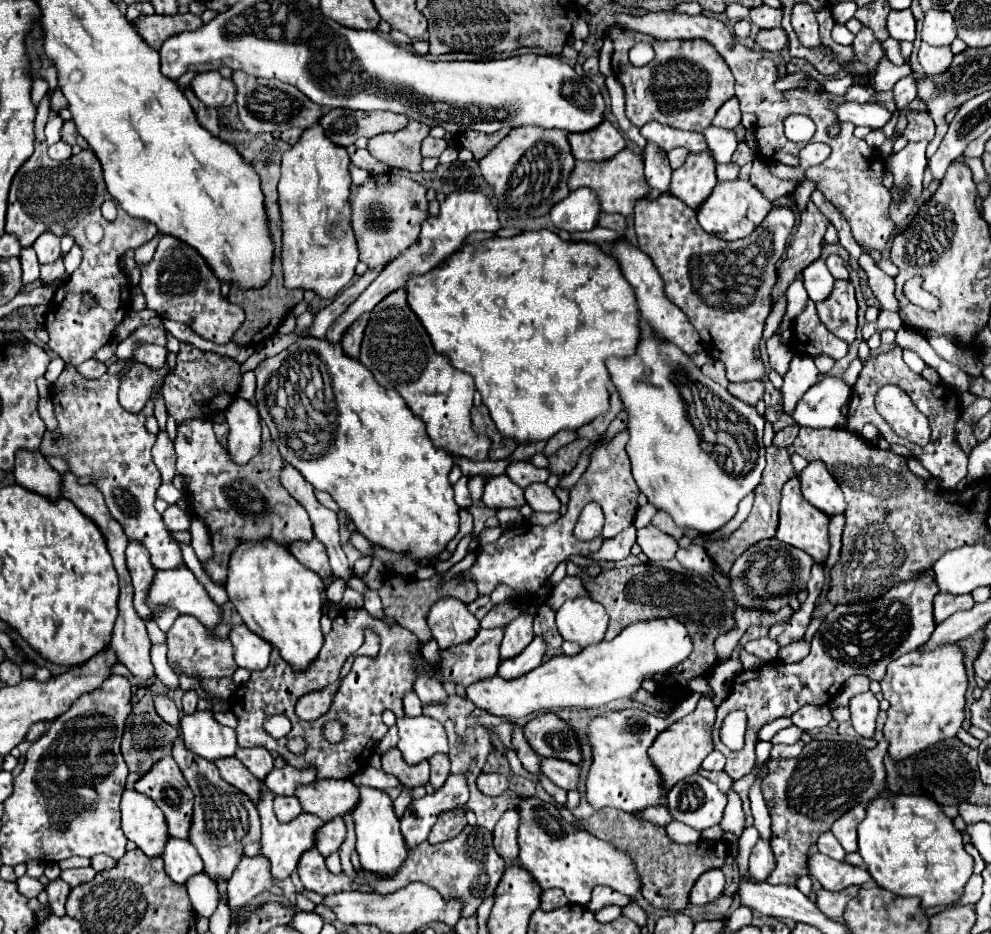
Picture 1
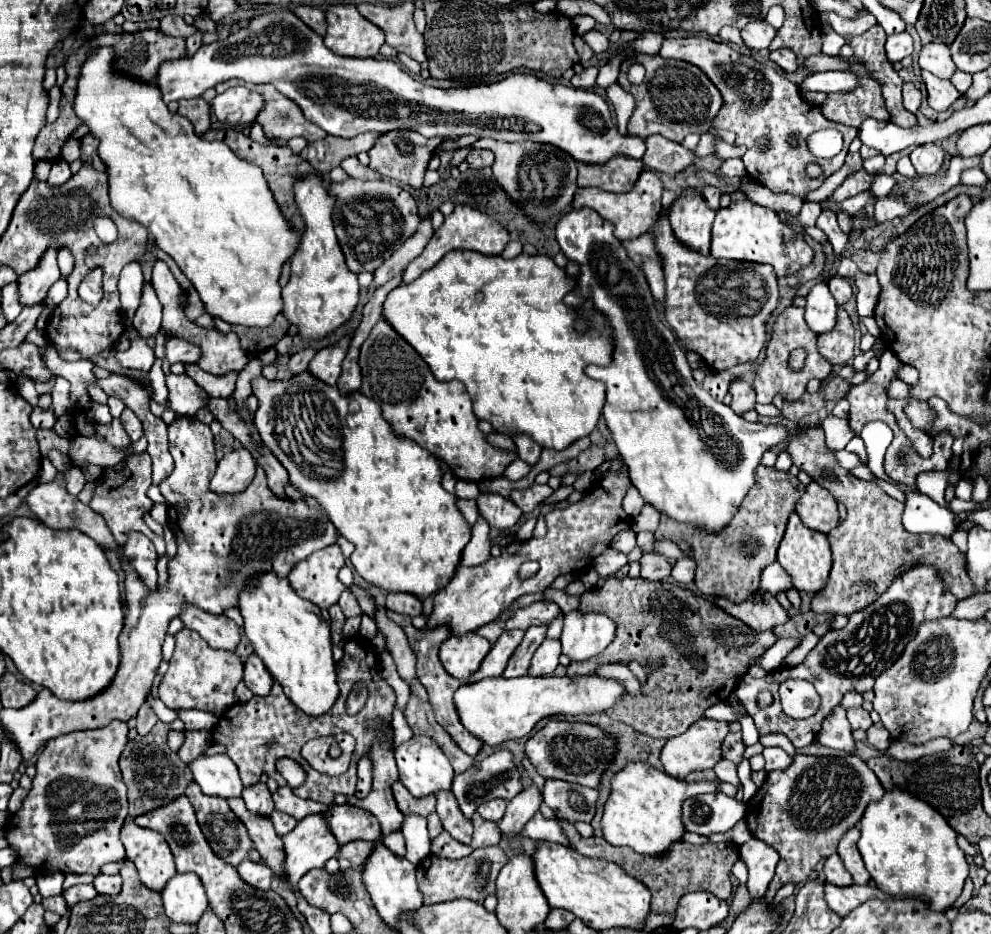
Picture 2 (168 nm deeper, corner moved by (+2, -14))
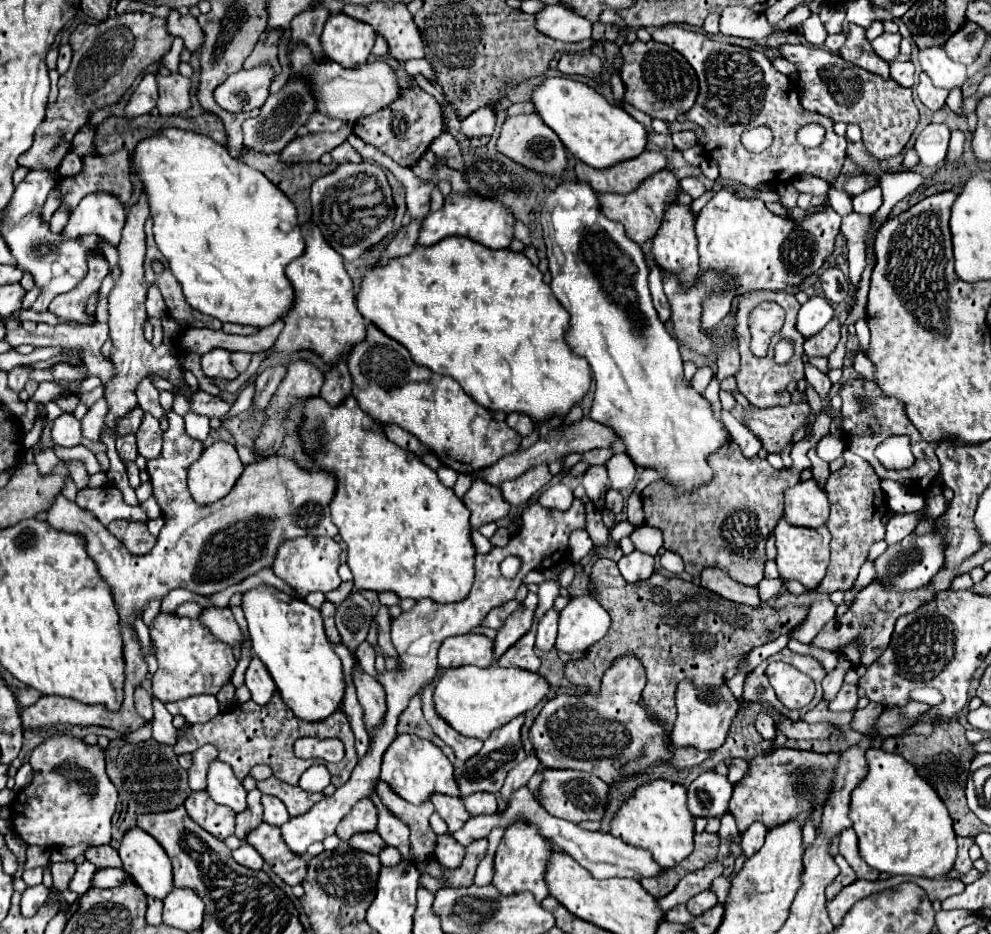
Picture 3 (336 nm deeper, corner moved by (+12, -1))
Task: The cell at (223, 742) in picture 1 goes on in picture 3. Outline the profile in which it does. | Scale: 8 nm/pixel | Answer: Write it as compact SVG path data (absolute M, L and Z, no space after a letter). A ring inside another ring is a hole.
M215 759L207 767L207 793L215 803L231 807L235 813L245 809L245 795L241 781L233 775L233 769L225 765L225 761Z

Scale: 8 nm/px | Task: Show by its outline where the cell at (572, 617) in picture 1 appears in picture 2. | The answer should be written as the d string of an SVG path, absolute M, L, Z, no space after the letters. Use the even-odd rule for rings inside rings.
M565 614L565 626L561 634L563 654L571 660L583 662L601 654L615 638L615 624L605 614Z

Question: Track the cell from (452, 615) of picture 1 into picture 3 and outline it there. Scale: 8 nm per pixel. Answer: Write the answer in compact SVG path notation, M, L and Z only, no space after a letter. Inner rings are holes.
M465 633L465 635L449 637L443 641L439 649L439 665L443 669L461 667L461 665L489 667L493 663L495 663L493 641L479 633Z

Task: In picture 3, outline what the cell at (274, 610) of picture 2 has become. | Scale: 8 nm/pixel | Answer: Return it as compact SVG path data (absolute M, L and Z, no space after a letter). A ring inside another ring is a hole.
M259 585L245 591L241 607L249 623L253 653L263 661L261 665L261 661L253 657L245 673L245 685L251 691L251 699L259 705L265 705L275 693L277 685L281 699L285 705L289 705L295 717L305 721L321 721L329 717L341 705L345 681L341 673L341 661L325 637L319 609L269 585Z

